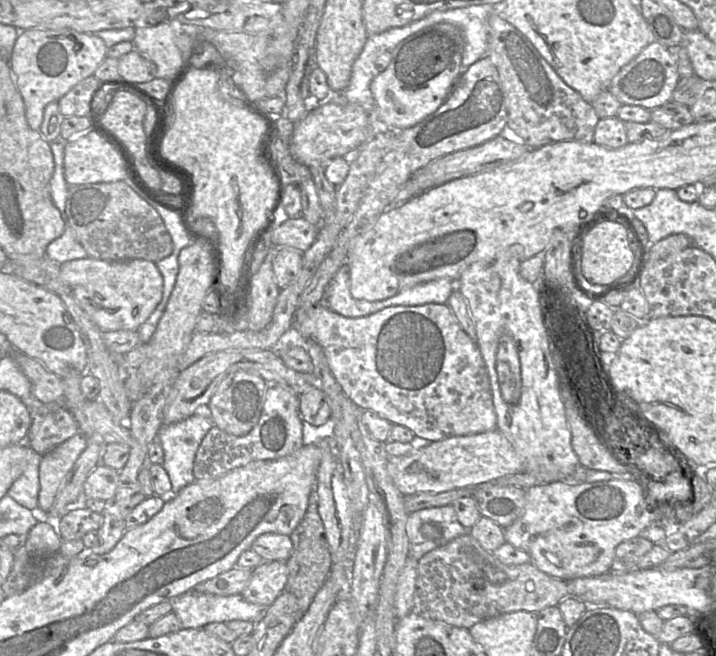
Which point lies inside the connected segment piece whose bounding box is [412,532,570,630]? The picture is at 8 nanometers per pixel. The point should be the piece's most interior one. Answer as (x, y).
(460, 583)

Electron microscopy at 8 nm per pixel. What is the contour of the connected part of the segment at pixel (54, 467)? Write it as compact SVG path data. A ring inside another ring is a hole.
M80 431L42 456L39 464L38 508L43 517L51 509L66 474L87 445Z

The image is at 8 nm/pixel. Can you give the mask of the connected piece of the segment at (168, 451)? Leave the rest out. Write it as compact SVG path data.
M201 405L192 416L171 424L163 424L160 428L157 440L164 451L163 467L168 473L172 484L172 493L178 493L185 486L195 482L194 460L196 452L208 431L214 426L210 409L207 405Z

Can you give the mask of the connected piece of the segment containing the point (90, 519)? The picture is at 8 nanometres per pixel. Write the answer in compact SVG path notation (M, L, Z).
M81 504L69 508L60 518L59 536L62 540L82 539L86 533L100 528L102 514L91 511Z

